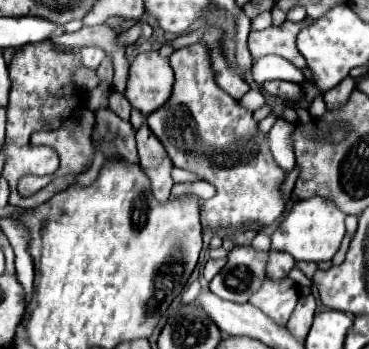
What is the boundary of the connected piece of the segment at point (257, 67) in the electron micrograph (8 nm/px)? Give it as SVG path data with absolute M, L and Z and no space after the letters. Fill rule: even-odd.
M275 55L259 57L253 63L253 79L255 79L257 85L261 85L265 81L273 81L273 79L293 81L293 83L303 83L305 81L301 69L297 69L295 65L291 65L287 59L275 57Z

